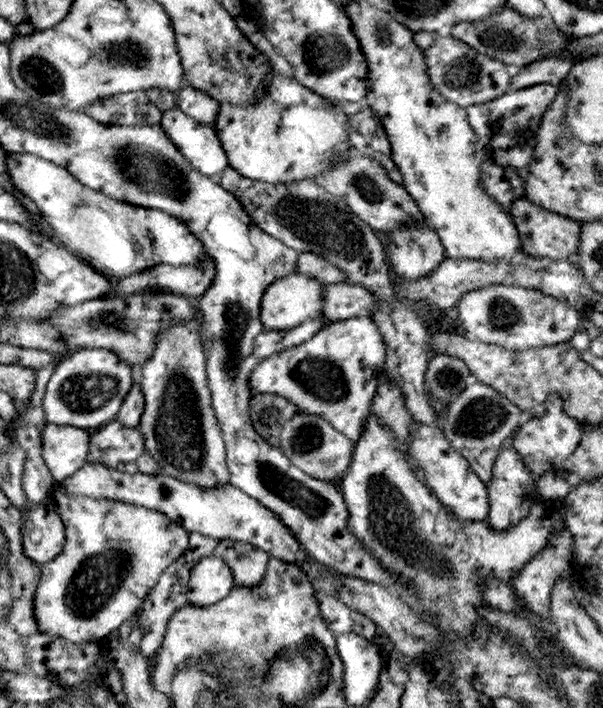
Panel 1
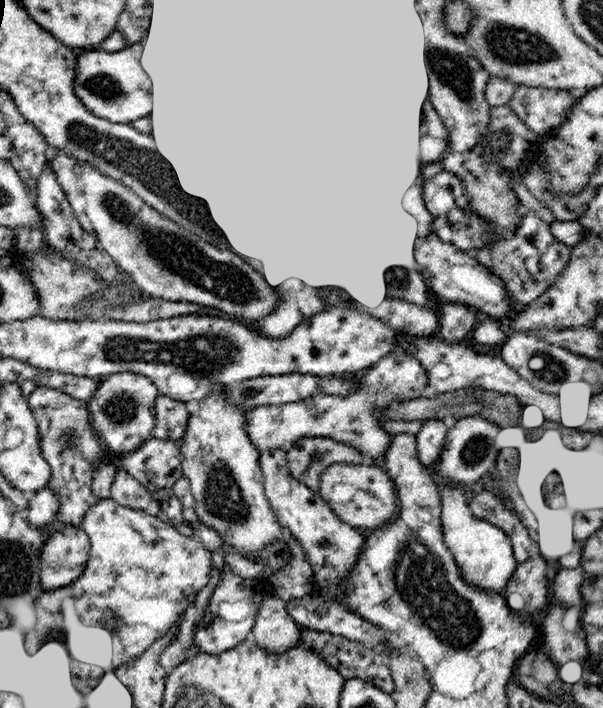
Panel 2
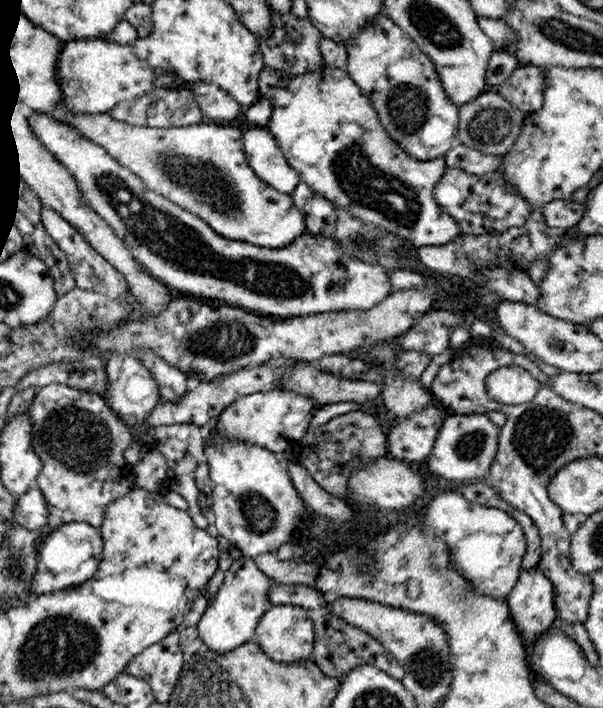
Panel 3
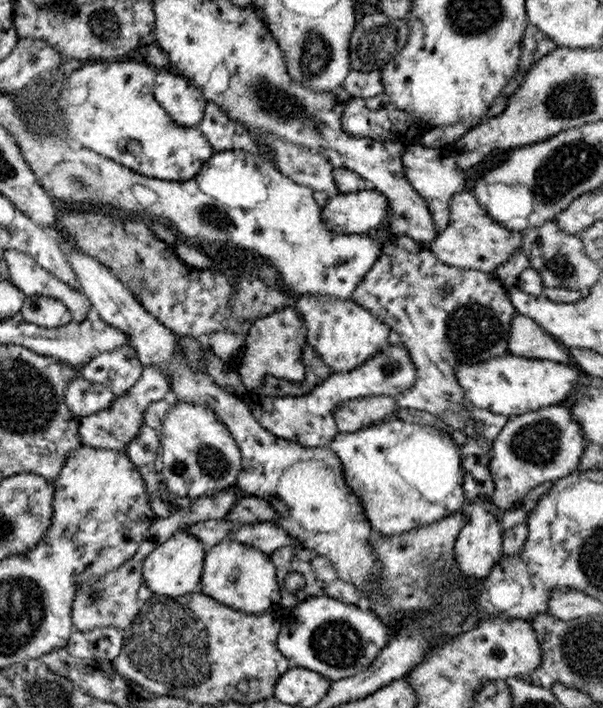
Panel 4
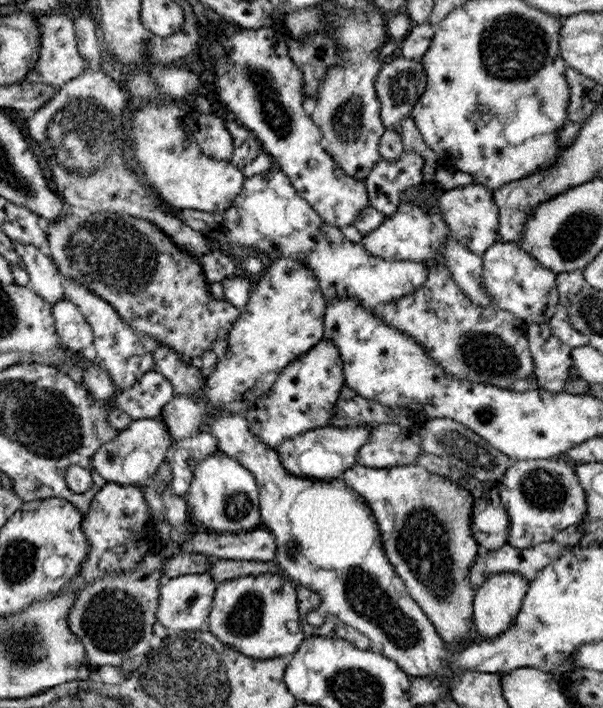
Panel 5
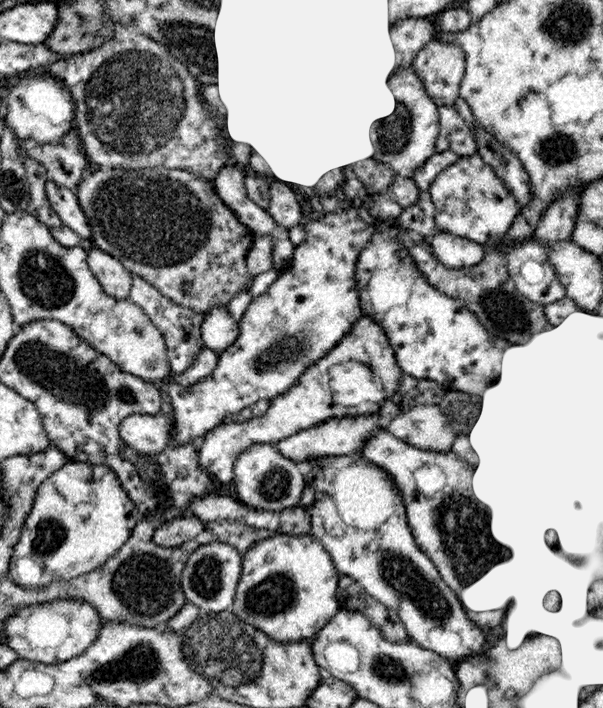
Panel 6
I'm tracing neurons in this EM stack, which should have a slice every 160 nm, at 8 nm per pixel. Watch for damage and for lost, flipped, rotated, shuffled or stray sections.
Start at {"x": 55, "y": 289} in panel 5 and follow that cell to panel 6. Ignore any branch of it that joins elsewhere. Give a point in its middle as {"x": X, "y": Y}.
{"x": 63, "y": 201}

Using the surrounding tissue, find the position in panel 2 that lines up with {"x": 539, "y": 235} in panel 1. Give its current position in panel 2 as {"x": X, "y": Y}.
{"x": 594, "y": 303}

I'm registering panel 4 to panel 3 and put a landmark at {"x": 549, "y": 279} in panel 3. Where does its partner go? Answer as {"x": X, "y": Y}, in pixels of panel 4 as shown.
{"x": 468, "y": 187}

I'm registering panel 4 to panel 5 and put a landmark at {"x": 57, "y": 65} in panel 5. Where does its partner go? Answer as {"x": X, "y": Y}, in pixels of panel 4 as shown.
{"x": 15, "y": 42}

